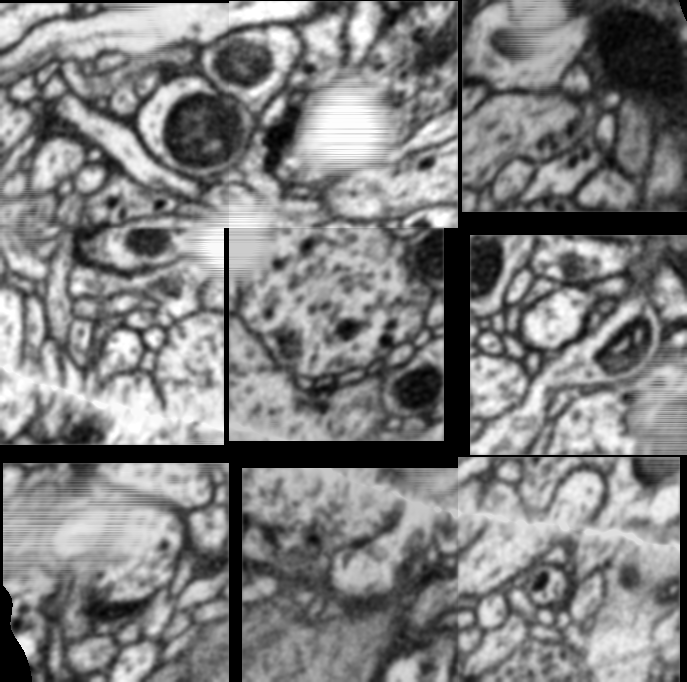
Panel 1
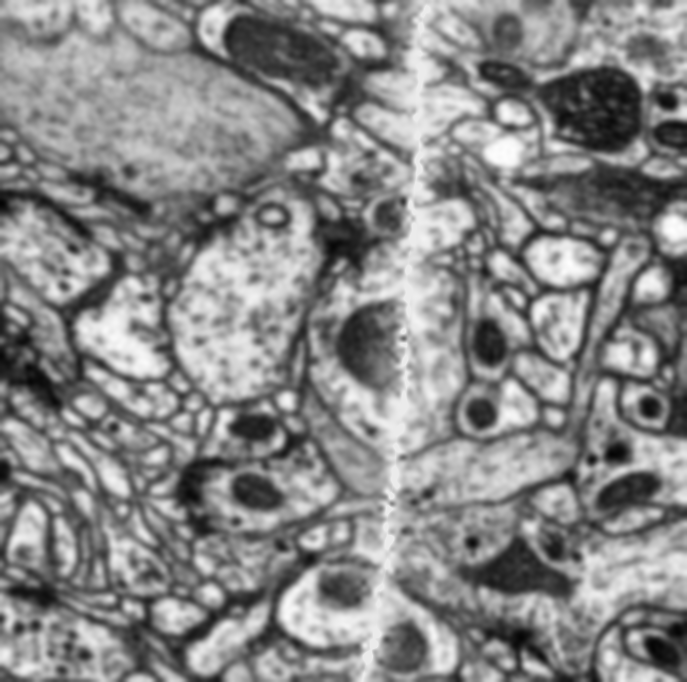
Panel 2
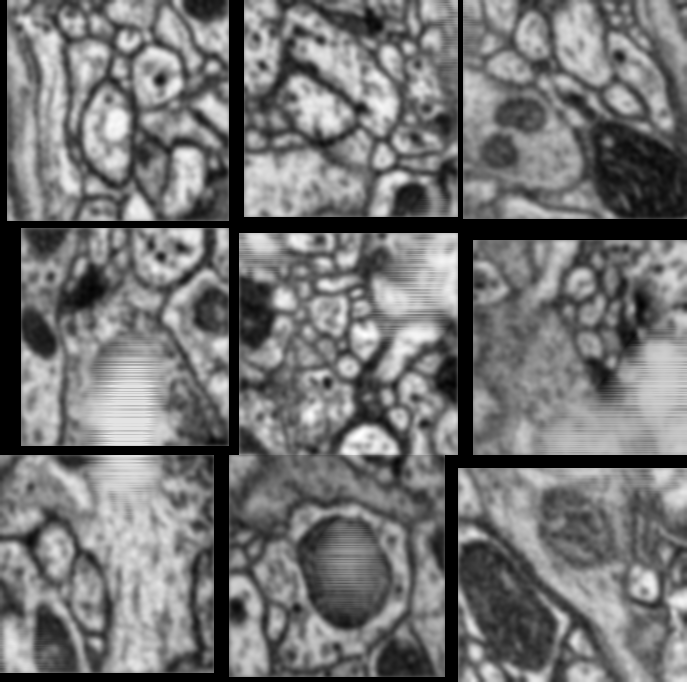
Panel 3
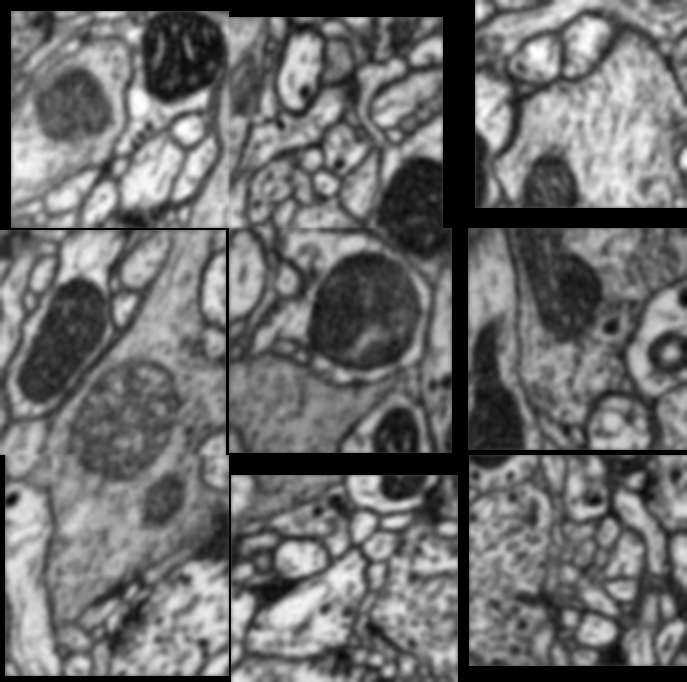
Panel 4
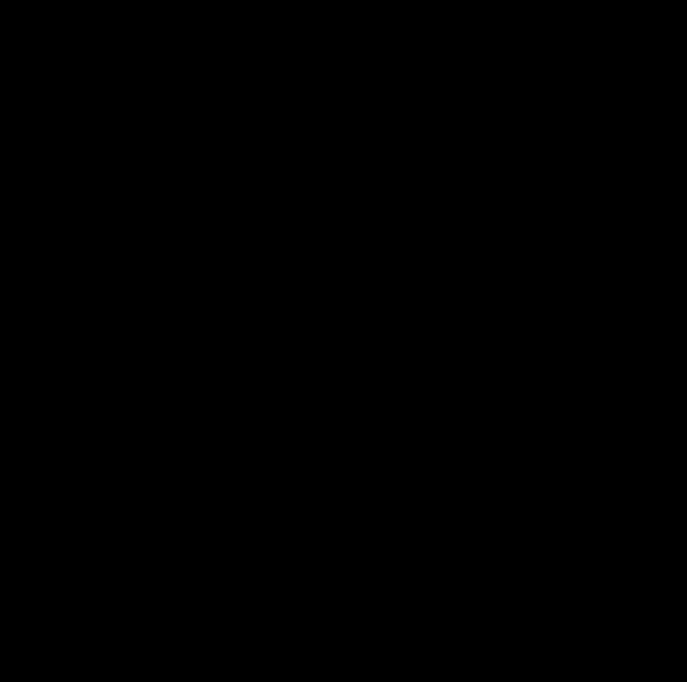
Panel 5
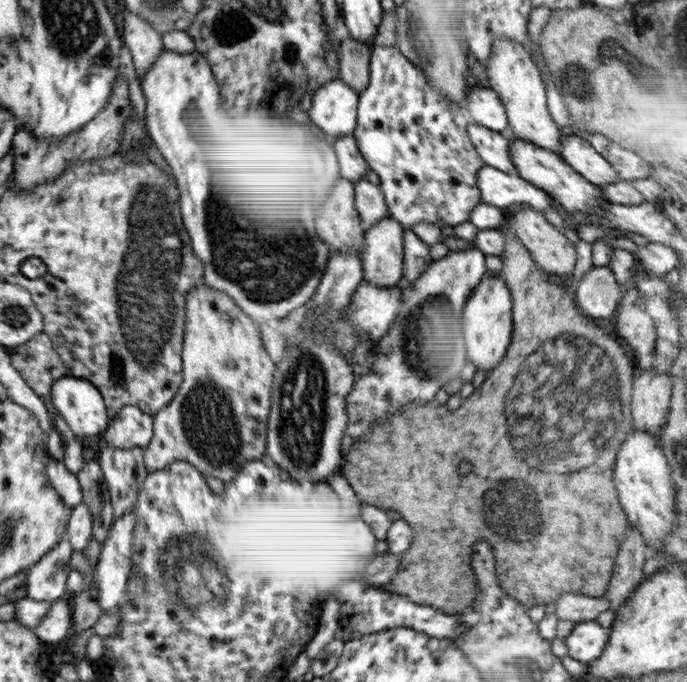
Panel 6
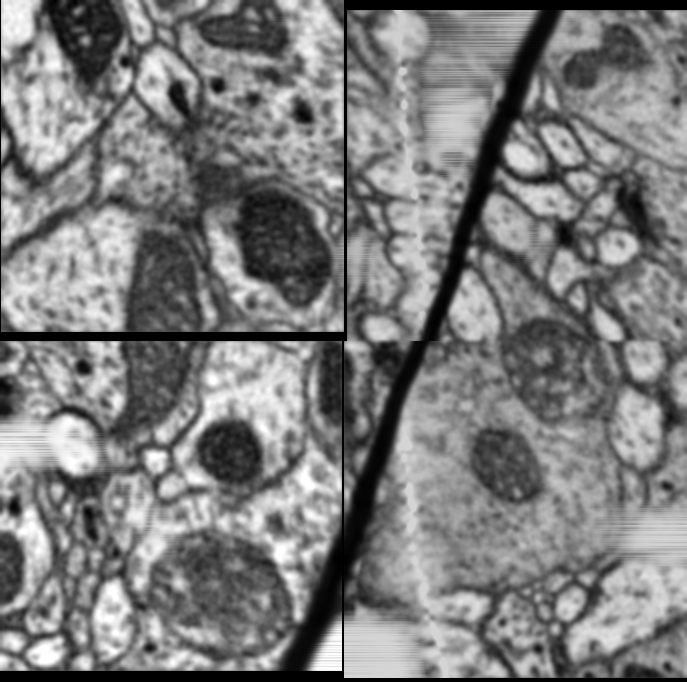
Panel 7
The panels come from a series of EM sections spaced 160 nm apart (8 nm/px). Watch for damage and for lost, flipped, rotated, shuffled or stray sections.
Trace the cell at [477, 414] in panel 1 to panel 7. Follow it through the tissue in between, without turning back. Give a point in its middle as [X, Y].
[475, 317]

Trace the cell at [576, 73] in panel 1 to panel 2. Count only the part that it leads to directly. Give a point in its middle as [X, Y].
[643, 405]

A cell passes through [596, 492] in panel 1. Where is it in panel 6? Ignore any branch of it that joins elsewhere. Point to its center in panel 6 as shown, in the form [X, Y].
[486, 107]

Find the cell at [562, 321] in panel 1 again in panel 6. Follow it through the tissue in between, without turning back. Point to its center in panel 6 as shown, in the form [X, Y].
[358, 2]

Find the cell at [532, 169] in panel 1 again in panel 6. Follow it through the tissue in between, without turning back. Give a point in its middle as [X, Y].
[338, 222]

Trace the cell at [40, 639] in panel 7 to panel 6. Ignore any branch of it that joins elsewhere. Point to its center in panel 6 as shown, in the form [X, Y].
[54, 628]

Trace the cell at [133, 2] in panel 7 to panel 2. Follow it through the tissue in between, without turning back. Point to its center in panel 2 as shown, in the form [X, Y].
[558, 501]

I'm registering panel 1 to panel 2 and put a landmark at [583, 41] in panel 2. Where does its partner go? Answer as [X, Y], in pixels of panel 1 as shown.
[672, 505]

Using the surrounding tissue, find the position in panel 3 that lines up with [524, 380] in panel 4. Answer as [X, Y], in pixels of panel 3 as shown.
[70, 285]

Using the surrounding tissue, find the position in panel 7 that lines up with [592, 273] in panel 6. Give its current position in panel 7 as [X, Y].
[561, 258]

